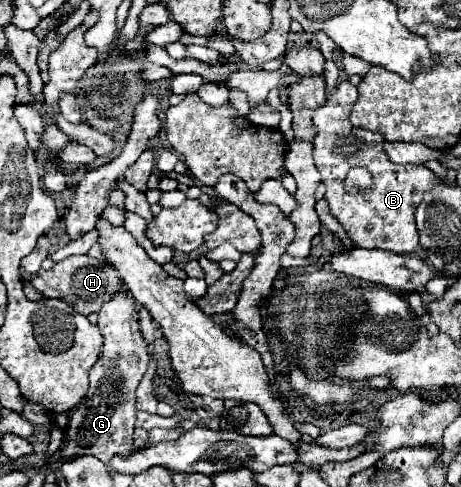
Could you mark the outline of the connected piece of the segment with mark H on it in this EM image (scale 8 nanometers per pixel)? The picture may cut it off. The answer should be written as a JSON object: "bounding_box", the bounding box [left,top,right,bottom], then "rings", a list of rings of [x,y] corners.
{"bounding_box":[28,255,126,315],"rings":[[[72,255],[66,257],[60,263],[54,263],[54,267],[50,271],[40,269],[40,273],[36,273],[36,277],[28,277],[28,283],[42,293],[42,297],[56,297],[56,299],[64,299],[68,305],[72,305],[76,311],[80,311],[82,315],[90,315],[90,313],[98,313],[100,307],[104,305],[104,301],[110,301],[116,293],[124,293],[126,287],[120,281],[120,275],[116,273],[116,269],[112,269],[112,265],[98,261],[90,255]]]}

